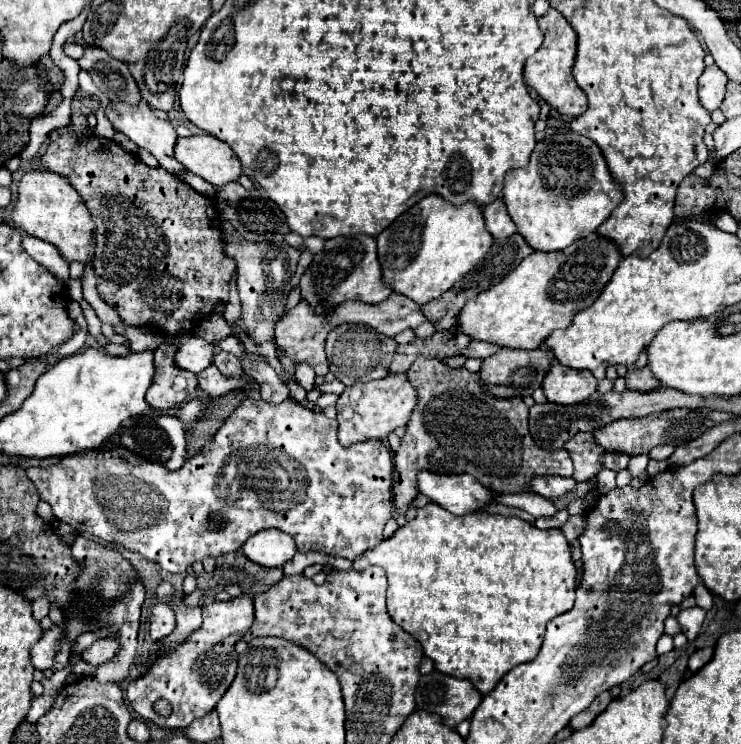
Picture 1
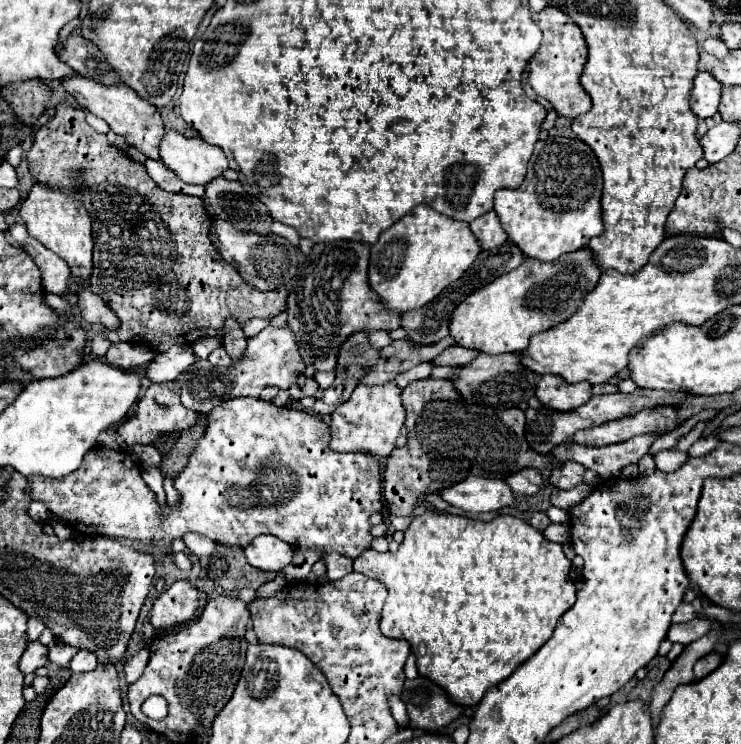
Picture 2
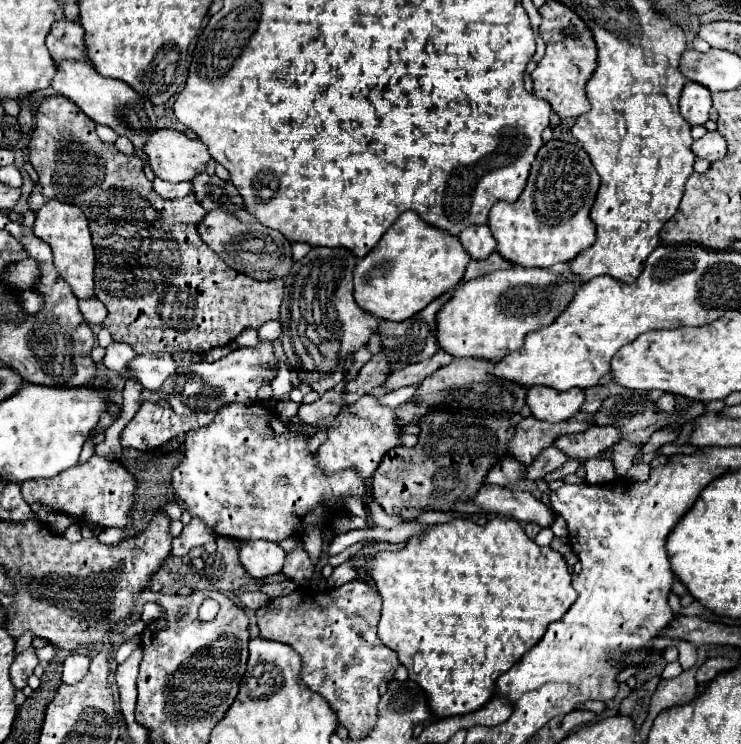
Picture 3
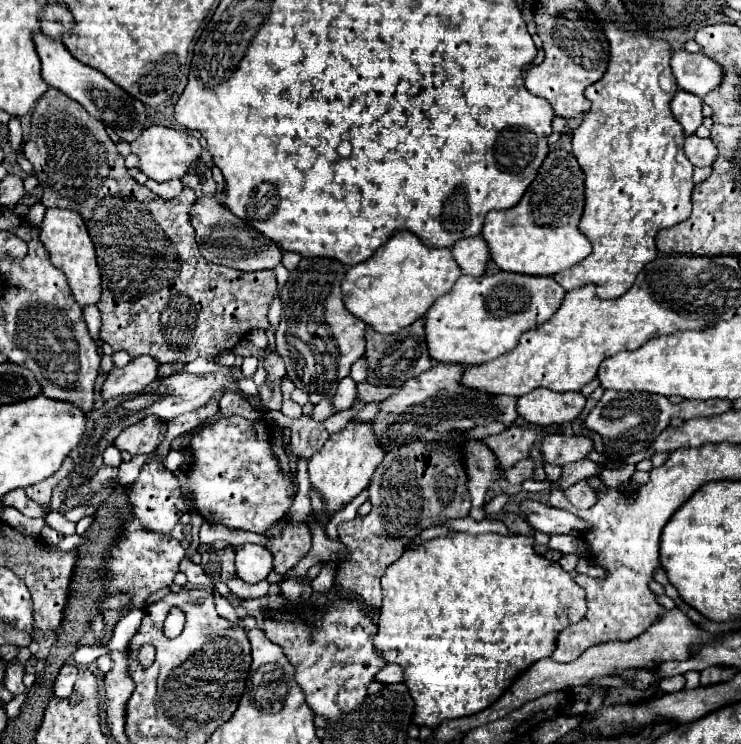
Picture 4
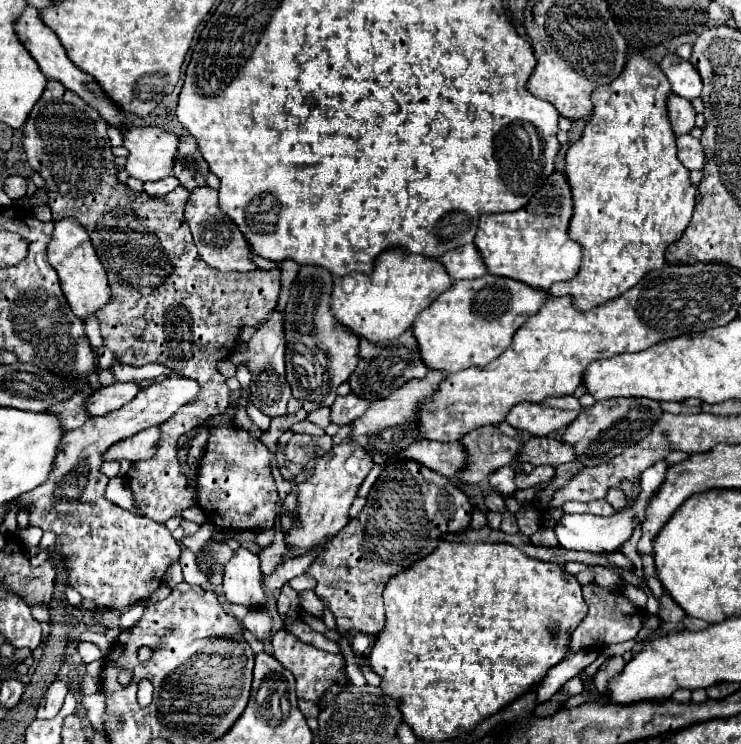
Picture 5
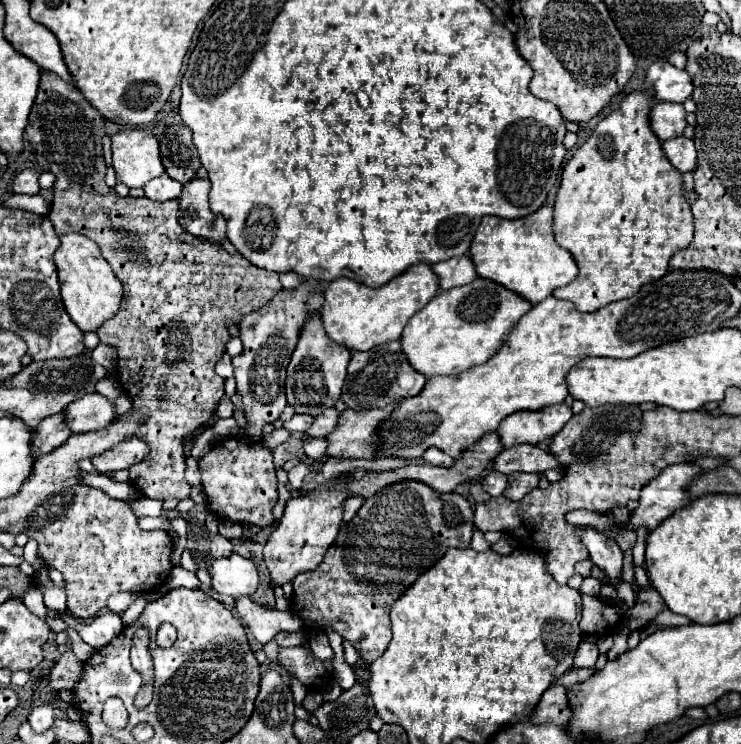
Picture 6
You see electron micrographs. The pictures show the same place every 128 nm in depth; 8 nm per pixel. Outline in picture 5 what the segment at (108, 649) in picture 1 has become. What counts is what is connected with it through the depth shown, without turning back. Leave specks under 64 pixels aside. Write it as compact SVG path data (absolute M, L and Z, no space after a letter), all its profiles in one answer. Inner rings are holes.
M56 678L56 680L48 686L48 692L46 692L46 696L42 698L42 702L40 702L38 718L54 718L54 716L60 712L66 694L68 694L68 684Z

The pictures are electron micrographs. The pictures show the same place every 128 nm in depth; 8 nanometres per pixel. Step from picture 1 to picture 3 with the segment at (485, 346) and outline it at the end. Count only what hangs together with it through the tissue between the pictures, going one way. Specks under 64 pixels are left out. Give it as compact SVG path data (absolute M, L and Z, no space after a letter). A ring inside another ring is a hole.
M438 350L430 360L424 360L424 362L416 362L416 364L410 364L410 366L404 366L400 370L394 370L392 376L388 376L386 380L386 388L388 390L396 390L396 388L402 388L402 386L408 386L408 384L418 384L422 382L426 376L430 376L432 372L436 372L440 366L446 366L454 360L452 354L444 352L444 350Z

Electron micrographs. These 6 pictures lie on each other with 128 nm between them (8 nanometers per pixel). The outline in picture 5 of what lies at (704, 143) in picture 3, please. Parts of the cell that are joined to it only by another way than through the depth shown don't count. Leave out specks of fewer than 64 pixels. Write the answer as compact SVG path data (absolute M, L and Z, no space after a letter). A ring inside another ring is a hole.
M684 134L676 140L676 144L678 144L678 158L688 170L702 170L704 168L706 156L704 156L704 148L698 138Z

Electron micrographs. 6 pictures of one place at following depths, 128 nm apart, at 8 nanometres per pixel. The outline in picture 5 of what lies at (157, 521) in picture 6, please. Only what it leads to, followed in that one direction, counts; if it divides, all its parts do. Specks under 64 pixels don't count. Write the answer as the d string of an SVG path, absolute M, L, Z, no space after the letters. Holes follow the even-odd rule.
M112 478L112 480L108 482L108 486L106 486L106 494L104 494L104 496L106 496L108 500L116 502L118 506L124 506L124 508L136 512L136 510L134 510L132 494L128 492L128 486L126 486L126 480L124 480L124 478Z

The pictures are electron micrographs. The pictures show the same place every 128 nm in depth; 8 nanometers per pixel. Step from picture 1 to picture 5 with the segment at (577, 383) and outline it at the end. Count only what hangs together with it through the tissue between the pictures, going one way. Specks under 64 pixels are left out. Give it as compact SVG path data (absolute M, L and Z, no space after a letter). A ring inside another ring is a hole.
M574 396L548 398L540 404L516 404L512 412L508 412L506 422L514 428L528 430L532 436L548 436L560 428L566 428L580 414L580 410L582 406Z

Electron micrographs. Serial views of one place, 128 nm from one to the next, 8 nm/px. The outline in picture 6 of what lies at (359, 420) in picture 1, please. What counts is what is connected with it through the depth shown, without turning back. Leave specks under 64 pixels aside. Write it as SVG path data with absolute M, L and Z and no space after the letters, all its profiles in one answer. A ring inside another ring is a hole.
M344 474L332 476L330 480L320 482L314 490L300 498L292 498L286 504L284 516L274 528L272 536L268 538L264 546L264 562L268 564L268 570L272 574L272 584L284 584L294 580L298 572L312 570L316 564L320 564L324 552L332 546L336 540L342 516L344 516L344 502L352 494L348 492L348 482L344 482Z

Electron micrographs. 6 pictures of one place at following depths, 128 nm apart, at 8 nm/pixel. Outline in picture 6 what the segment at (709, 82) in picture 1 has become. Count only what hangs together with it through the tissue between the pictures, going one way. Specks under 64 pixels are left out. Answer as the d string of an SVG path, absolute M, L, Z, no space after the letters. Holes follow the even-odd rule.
M656 102L656 106L650 112L650 124L652 130L660 140L670 140L684 134L686 122L686 110L682 104L672 102Z

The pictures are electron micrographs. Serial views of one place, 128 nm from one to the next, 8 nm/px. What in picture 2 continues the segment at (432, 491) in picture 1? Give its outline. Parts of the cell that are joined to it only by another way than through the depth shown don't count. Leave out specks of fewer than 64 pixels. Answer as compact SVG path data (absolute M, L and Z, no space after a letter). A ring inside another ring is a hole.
M468 476L468 480L462 480L450 488L444 488L438 494L450 506L470 514L516 506L514 494L510 492L504 480L484 480L484 478Z

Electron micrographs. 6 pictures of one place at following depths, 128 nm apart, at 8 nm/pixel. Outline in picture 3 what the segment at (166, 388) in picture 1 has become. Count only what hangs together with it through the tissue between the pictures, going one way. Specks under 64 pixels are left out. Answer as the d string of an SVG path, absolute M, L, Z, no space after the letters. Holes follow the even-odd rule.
M142 402L134 418L126 424L120 434L124 448L154 450L178 434L186 434L192 428L202 426L202 418L178 416L172 408L160 406L158 402Z

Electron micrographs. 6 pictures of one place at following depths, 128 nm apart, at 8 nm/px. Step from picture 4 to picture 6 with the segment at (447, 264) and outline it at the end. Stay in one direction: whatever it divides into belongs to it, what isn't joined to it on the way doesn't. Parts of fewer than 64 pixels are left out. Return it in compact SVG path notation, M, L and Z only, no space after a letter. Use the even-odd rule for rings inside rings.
M414 264L380 288L368 288L356 280L338 278L332 280L324 290L324 306L320 316L332 340L350 350L370 350L378 344L398 340L408 320L422 310L438 290L438 276L428 264Z

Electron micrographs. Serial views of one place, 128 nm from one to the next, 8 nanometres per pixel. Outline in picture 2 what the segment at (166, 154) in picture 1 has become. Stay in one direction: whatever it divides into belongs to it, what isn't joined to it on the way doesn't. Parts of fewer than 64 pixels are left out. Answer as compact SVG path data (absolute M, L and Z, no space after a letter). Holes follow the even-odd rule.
M80 74L66 76L64 78L64 88L76 98L76 102L82 108L86 108L94 116L106 120L110 130L124 136L130 146L134 146L136 150L140 150L144 156L148 156L152 160L160 160L158 148L160 148L160 142L162 142L162 138L166 134L166 128L164 128L162 116L156 110L156 106L140 100L136 96L136 92L132 92L132 88L128 88L126 84L104 86L104 84L96 84L94 80L88 80L88 78L80 76Z

